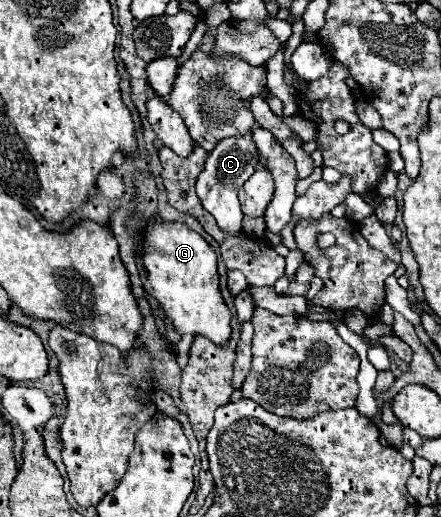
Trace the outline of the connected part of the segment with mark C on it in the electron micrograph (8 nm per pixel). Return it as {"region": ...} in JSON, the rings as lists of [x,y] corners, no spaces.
{"region":[[[252,133],[238,135],[238,137],[226,137],[226,141],[220,141],[214,147],[214,151],[208,155],[204,171],[198,175],[196,193],[202,205],[214,215],[216,223],[226,233],[242,235],[242,211],[240,211],[238,191],[242,183],[254,173],[254,167],[258,165],[258,161],[260,161],[260,153],[252,141]]]}

